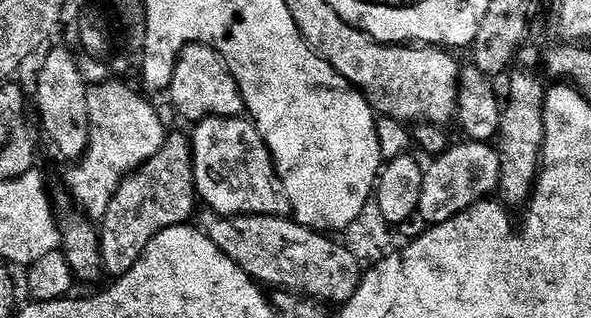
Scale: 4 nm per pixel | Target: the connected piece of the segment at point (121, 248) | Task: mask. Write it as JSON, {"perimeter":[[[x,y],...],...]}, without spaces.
{"perimeter":[[[187,133],[172,134],[165,137],[162,148],[150,156],[141,166],[132,171],[125,178],[123,184],[114,192],[110,202],[110,208],[106,210],[102,219],[102,229],[100,230],[100,251],[104,257],[104,274],[109,279],[121,278],[146,252],[146,244],[158,236],[158,232],[166,232],[166,228],[183,226],[189,221],[188,218],[198,207],[198,195],[196,192],[196,180],[194,178],[194,160],[192,159],[192,140]]]}

